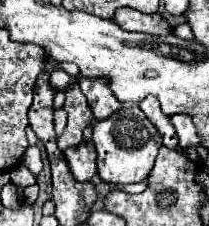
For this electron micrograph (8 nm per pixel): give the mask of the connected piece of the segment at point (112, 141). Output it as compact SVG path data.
M126 105L106 121L94 123L92 143L98 151L98 175L108 183L136 183L144 181L152 171L162 137L158 129L146 119L138 105Z

